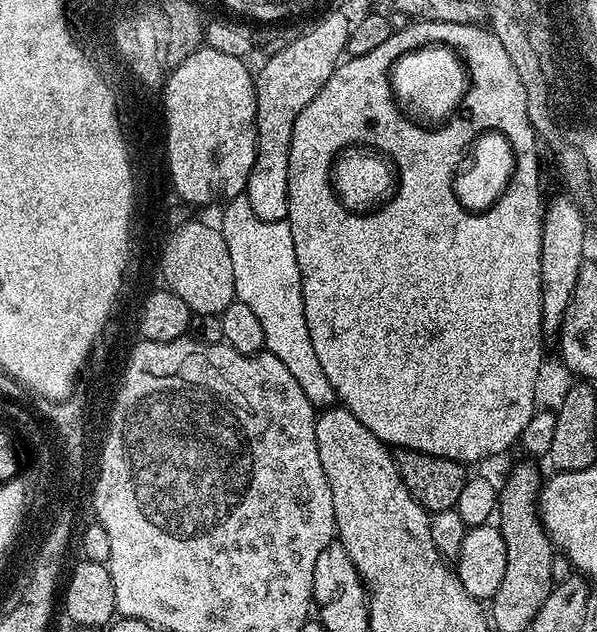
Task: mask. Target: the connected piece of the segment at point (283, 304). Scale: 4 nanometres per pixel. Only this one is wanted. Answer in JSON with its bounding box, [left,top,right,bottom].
[217,194,336,409]

